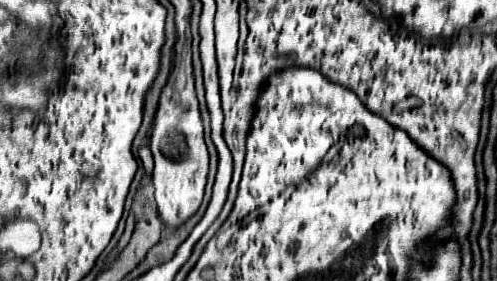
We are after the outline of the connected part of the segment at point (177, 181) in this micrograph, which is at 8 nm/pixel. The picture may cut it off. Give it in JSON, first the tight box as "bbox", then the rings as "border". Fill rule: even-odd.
{"bbox":[151,34,209,228],"border":[[[181,34],[175,46],[175,66],[167,86],[163,88],[159,108],[155,114],[155,126],[151,132],[151,152],[155,158],[153,186],[159,216],[161,220],[165,220],[167,226],[177,228],[199,210],[209,172],[209,152],[205,146],[203,120],[193,86],[191,40],[183,40]]]}

